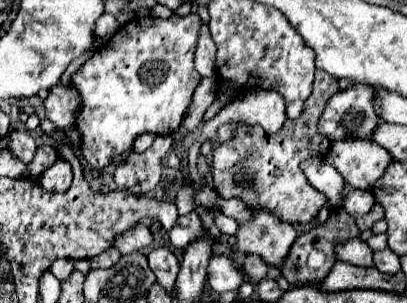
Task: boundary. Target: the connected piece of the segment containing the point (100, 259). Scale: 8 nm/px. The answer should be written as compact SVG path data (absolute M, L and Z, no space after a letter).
M112 249L112 251L104 253L104 255L98 255L98 257L90 259L90 263L92 263L92 269L110 269L110 267L114 267L118 263L120 257L122 257L120 251Z

